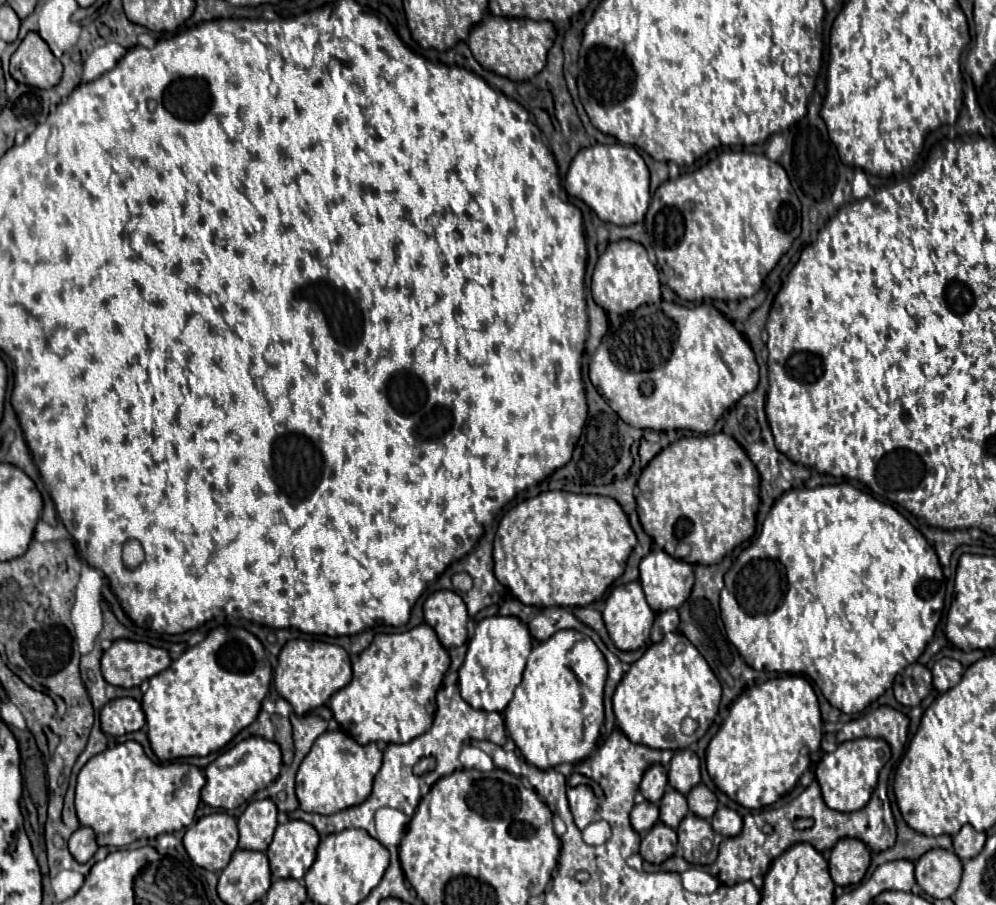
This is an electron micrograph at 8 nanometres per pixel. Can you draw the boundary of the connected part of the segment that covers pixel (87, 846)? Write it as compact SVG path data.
M80 827L72 833L72 837L68 839L68 849L72 853L72 857L78 863L86 863L98 849L96 845L96 835L90 827Z

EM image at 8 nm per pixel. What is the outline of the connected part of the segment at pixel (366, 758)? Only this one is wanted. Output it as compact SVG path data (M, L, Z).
M326 731L322 733L310 753L300 763L296 773L296 797L302 811L332 815L342 809L360 805L372 793L374 775L380 771L382 751L376 743L358 745L352 737L342 731Z

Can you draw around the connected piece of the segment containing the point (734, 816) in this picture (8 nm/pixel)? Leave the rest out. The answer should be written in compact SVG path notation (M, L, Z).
M718 807L710 823L712 823L712 829L724 837L734 837L742 831L742 817L728 807Z

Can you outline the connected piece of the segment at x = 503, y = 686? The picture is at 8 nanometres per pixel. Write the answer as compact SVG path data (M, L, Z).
M502 615L482 619L476 625L474 637L468 643L466 659L458 671L460 675L458 687L462 699L470 703L474 709L502 713L510 703L514 689L522 681L522 671L526 667L530 649L532 649L532 637L528 627L520 619Z

